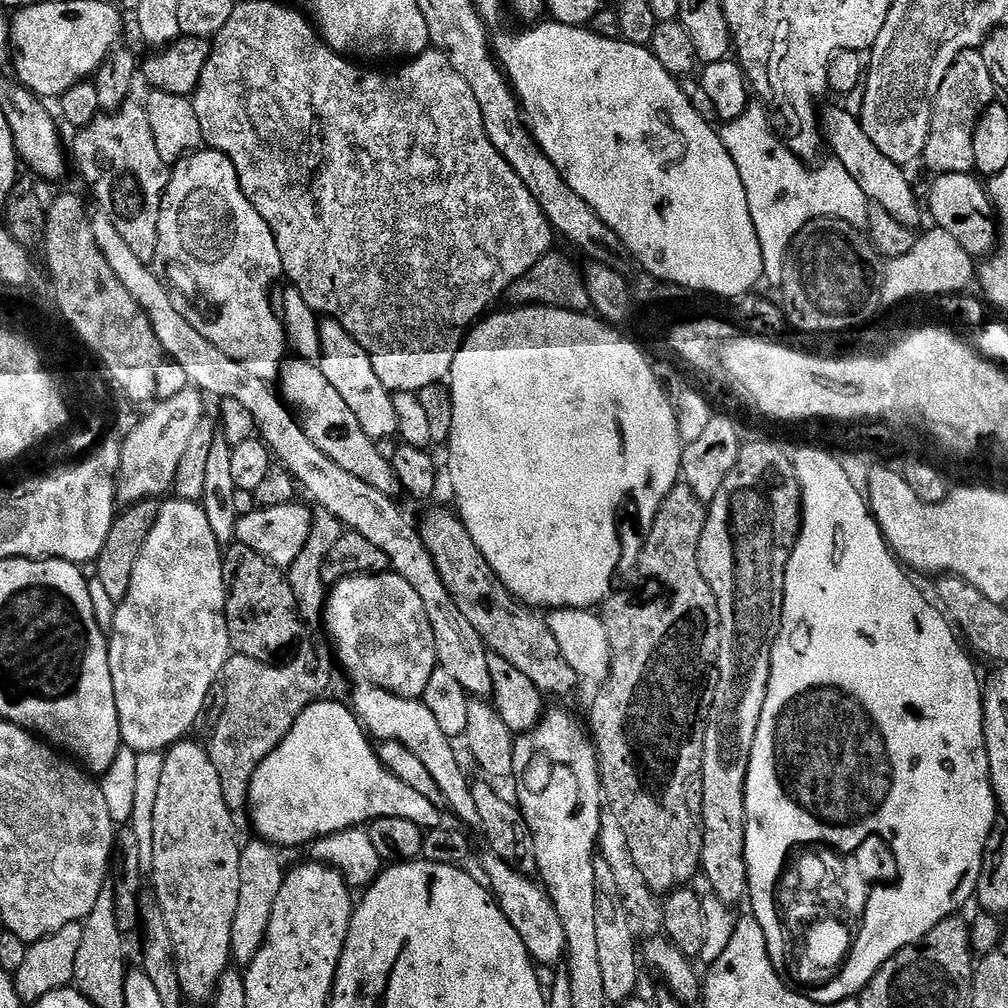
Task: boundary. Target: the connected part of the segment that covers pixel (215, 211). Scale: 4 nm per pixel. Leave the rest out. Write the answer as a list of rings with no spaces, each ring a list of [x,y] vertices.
[[[197,150],[171,169],[158,218],[158,253],[170,263],[177,264],[196,283],[197,290],[216,307],[216,321],[212,325],[203,325],[204,337],[222,350],[226,358],[250,370],[254,378],[265,382],[279,381],[280,369],[286,363],[286,337],[281,319],[274,311],[272,283],[284,276],[282,258],[270,226],[240,189],[234,162],[230,162],[224,152]]]

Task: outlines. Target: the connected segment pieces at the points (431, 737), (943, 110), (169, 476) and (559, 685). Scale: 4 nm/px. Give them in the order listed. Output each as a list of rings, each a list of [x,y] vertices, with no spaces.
[[[358,684],[354,687],[356,688],[350,704],[367,735],[372,738],[377,736],[377,741],[380,742],[396,740],[406,750],[410,750],[410,754],[418,754],[422,766],[430,770],[430,778],[438,782],[438,790],[442,790],[442,798],[446,798],[450,812],[453,812],[464,825],[478,830],[481,822],[471,781],[464,777],[464,768],[456,761],[456,752],[452,749],[453,741],[442,734],[442,726],[438,726],[434,714],[430,714],[430,710],[426,710],[426,706],[419,699],[402,699],[371,684]]]
[[[968,48],[952,63],[932,107],[932,129],[926,142],[922,164],[936,176],[971,173],[974,162],[974,130],[981,114],[997,99],[994,78],[986,66],[982,54],[975,48]]]
[[[189,386],[170,400],[155,403],[141,421],[138,420],[120,444],[120,468],[116,476],[116,502],[120,506],[135,506],[144,500],[164,498],[173,491],[178,474],[178,462],[182,462],[182,453],[190,442],[194,431],[198,430],[206,412],[204,412],[204,394],[200,389]]]
[[[449,512],[430,513],[425,518],[424,525],[422,523],[419,525],[418,531],[426,550],[432,555],[432,561],[446,586],[448,596],[456,603],[458,610],[462,610],[466,622],[470,622],[470,626],[478,630],[489,653],[506,658],[506,662],[510,662],[514,670],[522,670],[522,674],[526,674],[526,678],[534,682],[534,686],[541,694],[553,692],[556,696],[568,696],[572,691],[575,693],[578,687],[574,670],[567,665],[548,625],[535,611],[529,610],[504,589],[503,582],[496,577],[494,570],[486,562],[486,558],[482,558],[482,554],[474,546],[474,538],[470,538],[459,515]]]

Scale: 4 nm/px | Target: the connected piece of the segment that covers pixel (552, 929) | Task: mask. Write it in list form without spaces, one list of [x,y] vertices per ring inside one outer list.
[[[491,852],[485,853],[482,860],[487,883],[493,894],[493,899],[506,916],[507,921],[517,930],[519,938],[526,946],[527,952],[539,965],[554,964],[563,961],[567,948],[565,946],[565,930],[561,919],[554,910],[553,902],[547,894],[547,889],[541,883],[526,878],[513,865],[498,858]]]

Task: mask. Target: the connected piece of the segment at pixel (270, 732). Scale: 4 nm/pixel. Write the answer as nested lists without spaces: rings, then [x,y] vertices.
[[[327,643],[324,644],[317,648],[312,644],[306,645],[304,649],[301,647],[295,653],[297,656],[281,668],[245,656],[229,655],[228,665],[222,673],[222,719],[206,747],[210,762],[218,770],[226,806],[234,814],[243,813],[248,807],[254,770],[258,770],[258,766],[262,766],[262,762],[280,745],[282,738],[290,734],[294,722],[298,722],[298,714],[302,714],[302,710],[309,708],[327,693],[324,691],[332,680],[334,652]]]

